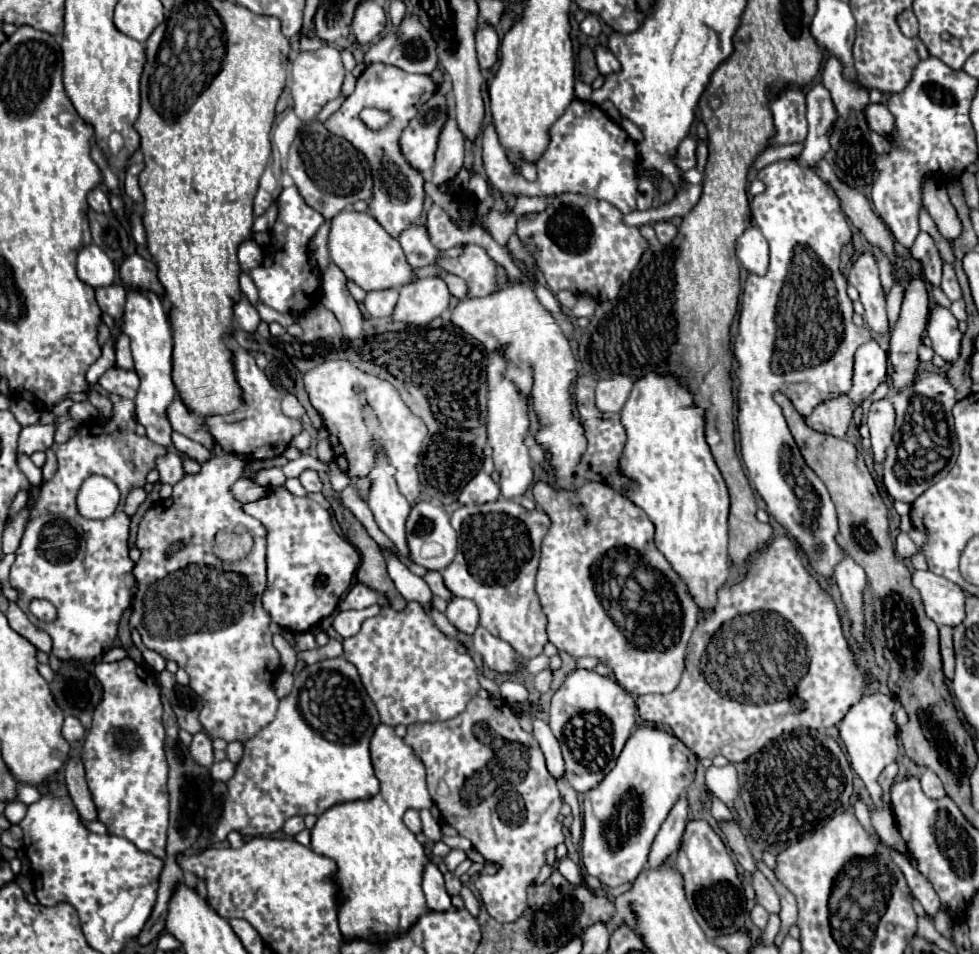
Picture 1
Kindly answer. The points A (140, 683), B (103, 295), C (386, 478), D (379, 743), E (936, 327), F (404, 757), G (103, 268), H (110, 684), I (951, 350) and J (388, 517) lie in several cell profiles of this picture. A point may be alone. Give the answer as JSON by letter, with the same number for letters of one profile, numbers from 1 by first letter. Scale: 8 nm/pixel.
{"A":1,"B":2,"C":3,"D":4,"E":5,"F":4,"G":6,"H":1,"I":5,"J":3}

